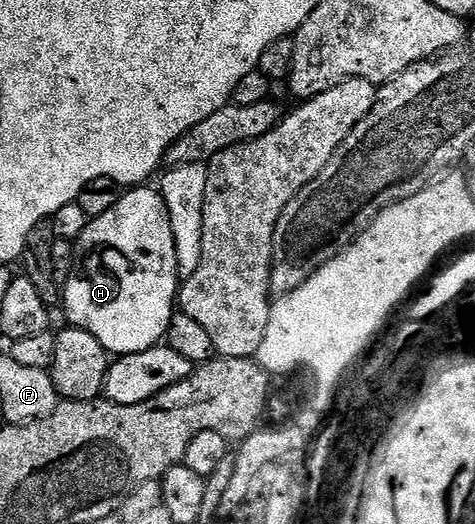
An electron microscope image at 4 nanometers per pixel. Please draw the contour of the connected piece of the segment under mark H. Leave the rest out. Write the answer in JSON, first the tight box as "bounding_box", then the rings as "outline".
{"bounding_box":[61,187,181,355],"outline":[[[151,187],[128,188],[124,192],[123,197],[117,199],[115,206],[109,207],[109,211],[105,211],[105,215],[97,215],[88,220],[85,231],[79,236],[77,242],[77,264],[75,272],[72,273],[69,283],[62,290],[61,305],[62,308],[67,308],[67,317],[71,320],[68,322],[76,329],[89,331],[93,335],[93,339],[97,339],[97,343],[101,343],[101,347],[105,347],[108,354],[111,355],[145,351],[160,344],[166,338],[171,318],[177,312],[177,298],[181,288],[181,278],[179,276],[179,268],[177,267],[177,247],[173,243],[173,227],[169,223],[169,211],[165,207],[165,199],[162,192],[158,188],[147,188]]]}

